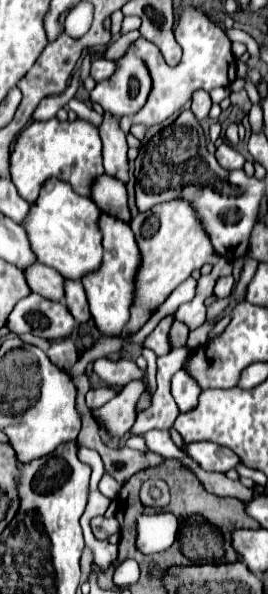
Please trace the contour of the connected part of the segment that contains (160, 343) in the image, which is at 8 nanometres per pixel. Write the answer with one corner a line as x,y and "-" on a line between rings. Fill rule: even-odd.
168,315
168,317
164,317
158,325
156,325
156,329
144,339
144,343
142,343
142,347
146,347
146,349
152,349
154,353
160,353
160,355
166,355
168,351
170,351
170,343
168,343
168,329
170,329
170,325
172,325
172,321
174,321
174,317
172,315

